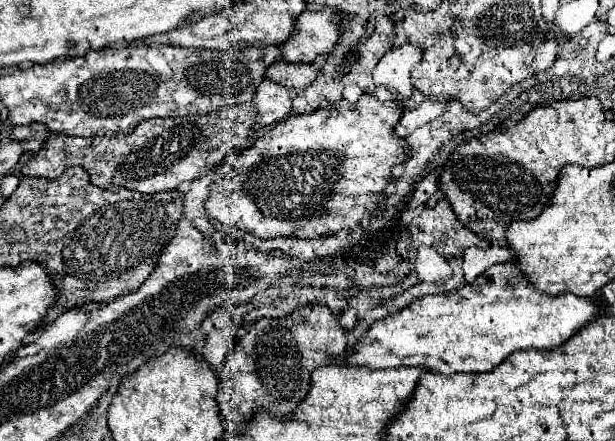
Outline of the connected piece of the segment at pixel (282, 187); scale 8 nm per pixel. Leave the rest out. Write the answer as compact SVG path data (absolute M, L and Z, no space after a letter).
M361 94L361 98L353 104L339 100L329 104L325 110L315 110L307 116L289 116L283 122L275 122L267 134L259 137L258 133L255 140L245 147L242 144L247 138L232 140L230 143L239 145L219 159L221 163L207 158L207 166L201 170L203 175L200 171L195 178L205 177L214 167L215 180L209 186L209 196L205 202L207 214L227 226L243 226L243 230L261 238L287 234L295 234L297 238L317 238L329 236L343 228L355 228L359 222L355 218L365 214L373 216L379 210L377 202L391 180L391 168L401 164L405 158L401 140L391 132L391 128L395 128L399 122L401 112L401 106L395 102L381 102L373 94Z

